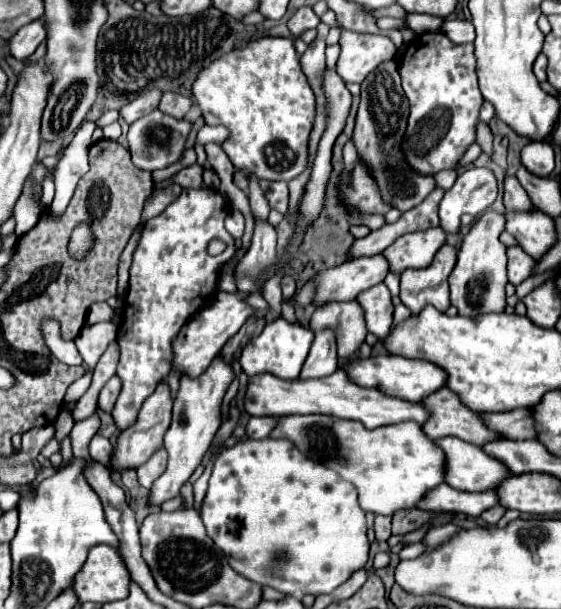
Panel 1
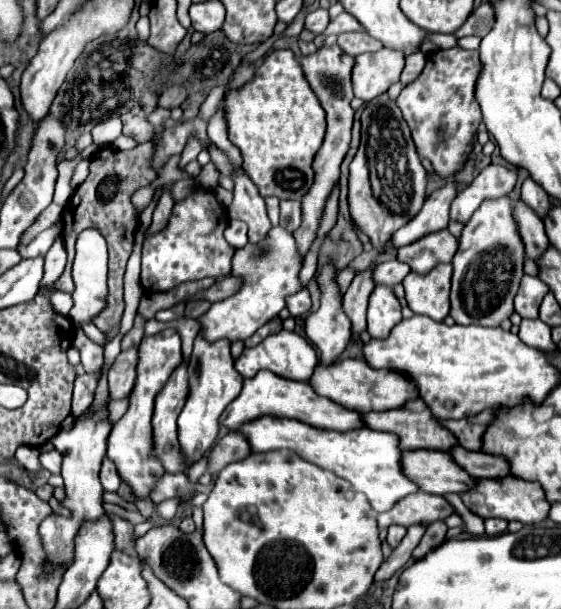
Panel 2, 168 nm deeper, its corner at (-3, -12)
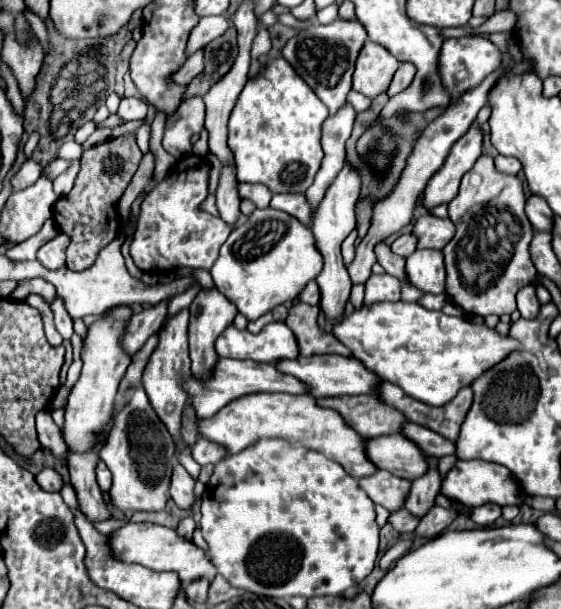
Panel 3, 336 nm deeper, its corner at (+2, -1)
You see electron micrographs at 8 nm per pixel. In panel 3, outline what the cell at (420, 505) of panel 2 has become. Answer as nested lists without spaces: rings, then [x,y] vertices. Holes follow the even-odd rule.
[[[375,471],[373,475],[359,479],[359,485],[375,505],[383,505],[387,511],[397,511],[409,493],[411,481],[399,479],[389,471]]]

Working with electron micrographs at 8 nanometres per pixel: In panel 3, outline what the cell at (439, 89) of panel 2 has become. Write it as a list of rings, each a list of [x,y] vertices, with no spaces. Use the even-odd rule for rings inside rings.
[[[463,37],[463,39],[445,39],[441,55],[439,55],[439,73],[443,77],[443,85],[453,95],[453,101],[473,85],[479,85],[497,65],[501,65],[501,51],[485,37]]]

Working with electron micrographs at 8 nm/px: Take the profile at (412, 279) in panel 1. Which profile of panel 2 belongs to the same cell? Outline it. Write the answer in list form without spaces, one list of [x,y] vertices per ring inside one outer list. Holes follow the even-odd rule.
[[[438,264],[424,276],[410,272],[402,282],[410,310],[442,322],[450,312],[450,278],[452,264]]]

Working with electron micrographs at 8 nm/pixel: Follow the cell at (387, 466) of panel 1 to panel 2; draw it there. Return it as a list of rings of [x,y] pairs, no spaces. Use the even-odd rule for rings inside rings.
[[[262,416],[262,420],[256,420],[256,424],[246,424],[246,428],[240,430],[252,442],[254,452],[290,448],[304,460],[346,478],[358,492],[366,494],[376,514],[388,512],[398,500],[420,490],[402,470],[400,438],[392,432],[378,432],[370,428],[360,428],[358,432],[334,432],[320,430],[310,424],[298,424],[298,420],[278,420],[274,416]]]

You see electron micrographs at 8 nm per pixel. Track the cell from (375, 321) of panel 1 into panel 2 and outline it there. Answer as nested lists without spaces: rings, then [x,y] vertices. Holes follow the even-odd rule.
[[[376,286],[370,294],[368,306],[368,332],[372,338],[386,338],[392,328],[402,320],[400,302],[390,288]]]

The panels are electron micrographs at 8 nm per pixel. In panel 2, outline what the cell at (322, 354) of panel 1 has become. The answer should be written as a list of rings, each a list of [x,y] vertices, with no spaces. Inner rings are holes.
[[[326,264],[318,276],[322,304],[306,318],[306,336],[320,350],[320,366],[334,364],[350,340],[350,320],[340,308],[342,304],[334,278],[336,268]]]

